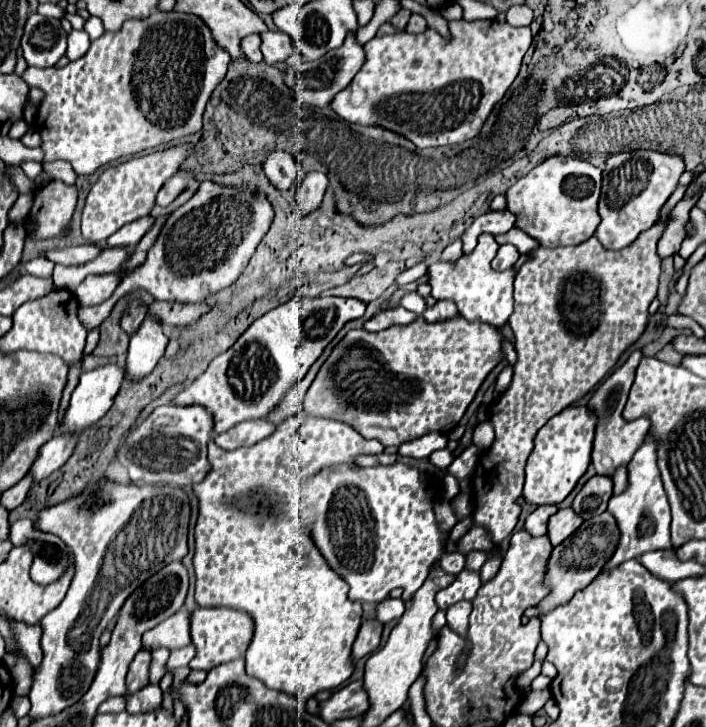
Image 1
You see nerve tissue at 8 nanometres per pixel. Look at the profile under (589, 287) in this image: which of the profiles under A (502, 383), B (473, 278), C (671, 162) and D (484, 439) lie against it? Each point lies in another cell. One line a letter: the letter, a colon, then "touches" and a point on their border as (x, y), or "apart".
A: touches (507, 388)
B: touches (512, 297)
C: touches (625, 246)
D: touches (494, 433)

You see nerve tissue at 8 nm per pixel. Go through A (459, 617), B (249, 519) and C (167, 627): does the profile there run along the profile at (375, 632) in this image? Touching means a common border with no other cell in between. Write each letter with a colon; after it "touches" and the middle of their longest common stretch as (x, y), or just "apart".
A: apart
B: touches (354, 641)
C: apart

